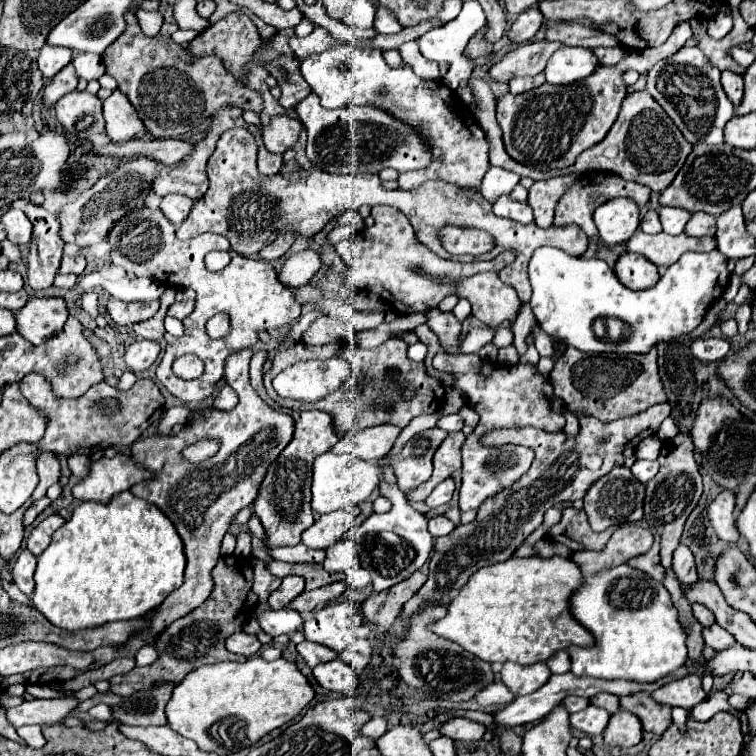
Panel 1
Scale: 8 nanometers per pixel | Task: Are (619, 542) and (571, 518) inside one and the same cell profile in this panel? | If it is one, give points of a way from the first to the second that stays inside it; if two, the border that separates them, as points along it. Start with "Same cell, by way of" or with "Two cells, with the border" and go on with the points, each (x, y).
Two cells, with the border (573, 552), (585, 550), (602, 551), (602, 549), (605, 549), (607, 542), (610, 540), (610, 537), (613, 534)

